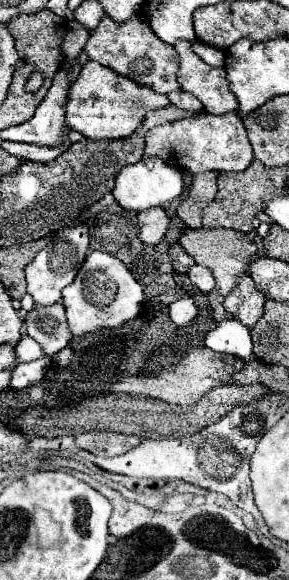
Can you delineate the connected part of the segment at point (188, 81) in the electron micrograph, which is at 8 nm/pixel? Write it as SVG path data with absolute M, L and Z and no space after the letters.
M178 40L174 50L178 54L178 84L192 92L210 114L226 114L236 110L236 98L228 92L226 70L206 64L192 48L194 42Z

